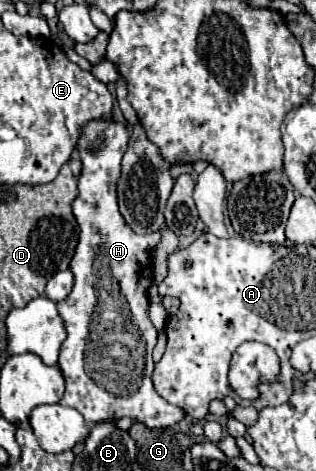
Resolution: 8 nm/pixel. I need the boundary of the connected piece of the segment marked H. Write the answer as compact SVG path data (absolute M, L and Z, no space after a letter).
M88 121L82 129L82 137L78 141L78 153L82 161L82 173L78 179L78 197L72 203L74 217L80 227L80 241L76 253L72 257L70 269L74 273L74 289L72 293L58 303L60 317L68 329L68 337L62 343L58 367L66 373L66 393L60 399L60 405L68 405L78 409L86 423L94 425L100 421L116 421L122 417L132 417L138 423L144 423L150 429L172 427L184 419L184 411L180 407L164 401L152 387L152 349L156 345L158 331L148 319L148 287L152 285L150 271L150 251L160 241L160 233L136 235L124 223L118 203L116 203L116 183L120 177L120 161L126 153L128 145L128 129L124 123L116 121Z

